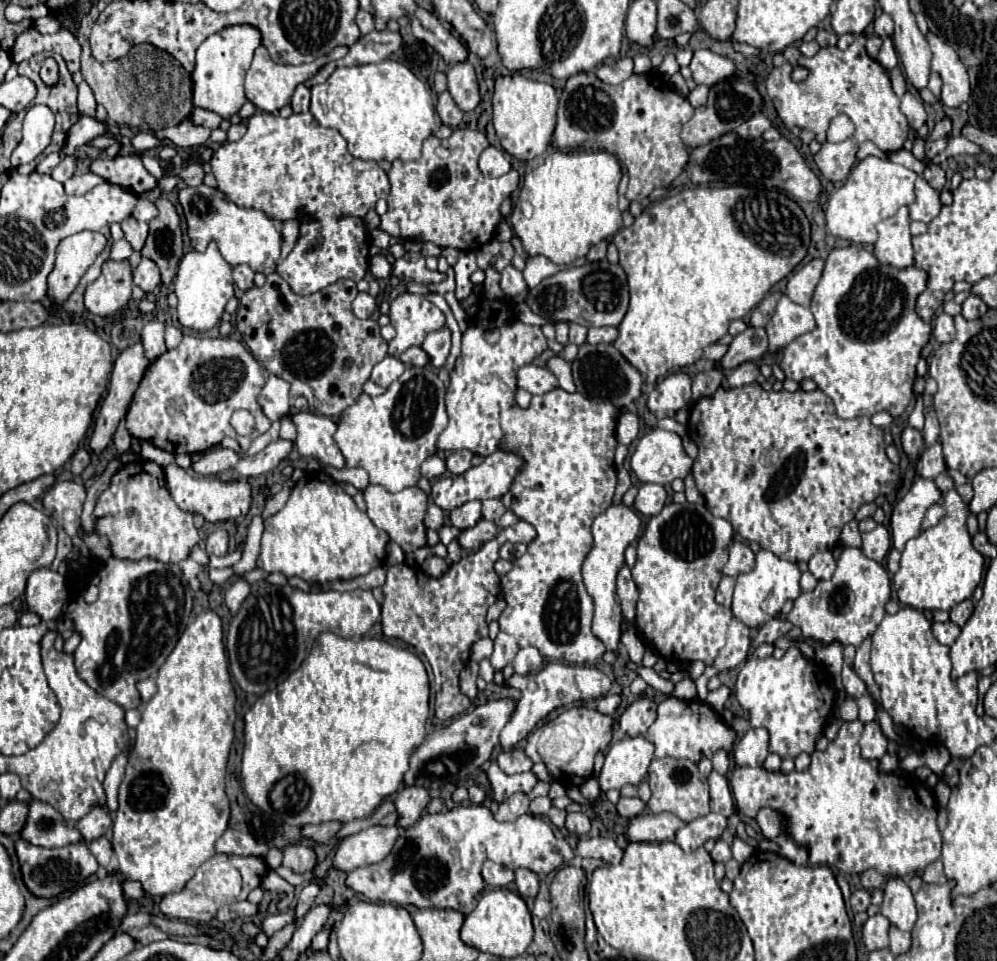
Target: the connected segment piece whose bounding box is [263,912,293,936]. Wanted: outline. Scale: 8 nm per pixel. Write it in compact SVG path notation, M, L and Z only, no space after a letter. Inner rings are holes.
M281 912L281 914L275 914L275 916L265 918L265 922L263 922L263 932L265 932L267 936L271 936L271 934L277 932L279 928L283 928L287 922L291 922L291 916L293 916L293 912Z

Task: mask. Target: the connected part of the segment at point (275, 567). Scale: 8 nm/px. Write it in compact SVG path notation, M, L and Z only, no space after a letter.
M307 472L293 488L285 508L275 516L265 520L265 532L261 540L261 554L257 566L267 572L281 572L287 578L299 576L305 582L331 582L331 580L351 580L367 574L375 566L385 562L385 546L389 536L375 528L365 512L361 512L353 498L325 472Z

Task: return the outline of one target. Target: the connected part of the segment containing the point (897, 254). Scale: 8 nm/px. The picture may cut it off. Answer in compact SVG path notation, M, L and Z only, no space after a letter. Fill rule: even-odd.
M901 208L895 216L877 224L879 240L875 242L875 256L881 264L895 268L913 266L913 246L909 232L909 212Z

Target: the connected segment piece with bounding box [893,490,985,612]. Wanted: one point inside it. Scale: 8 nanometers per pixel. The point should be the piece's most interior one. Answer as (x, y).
(940, 568)

